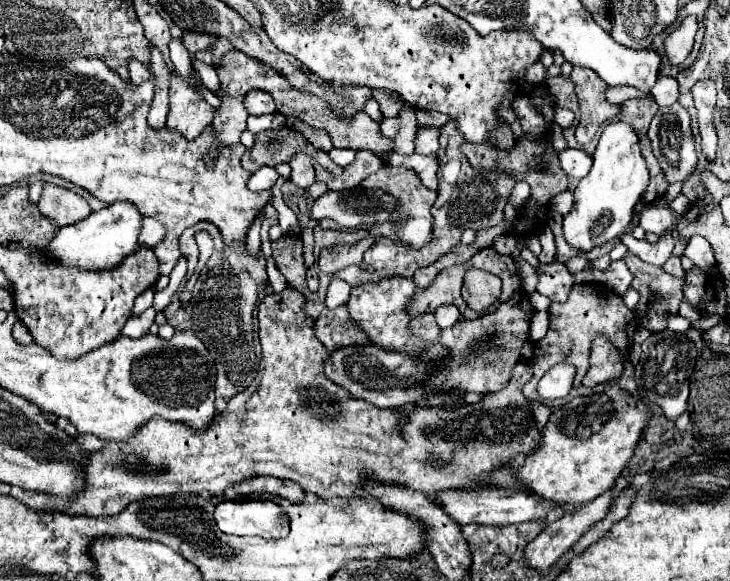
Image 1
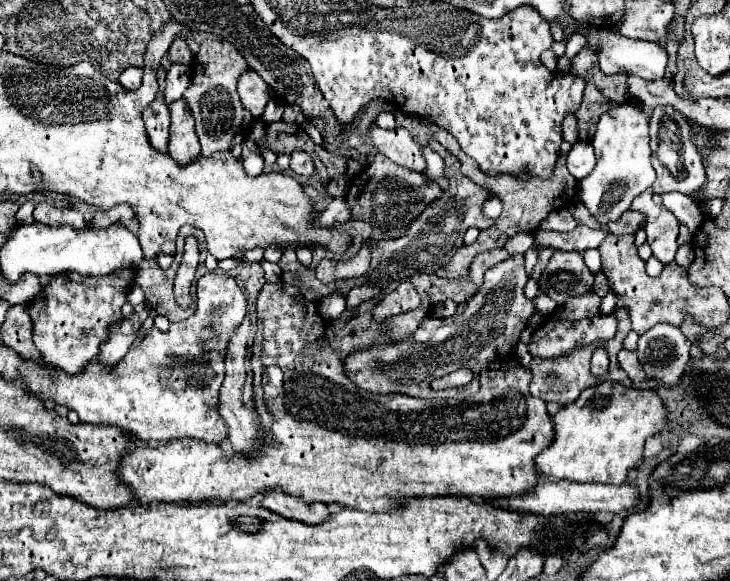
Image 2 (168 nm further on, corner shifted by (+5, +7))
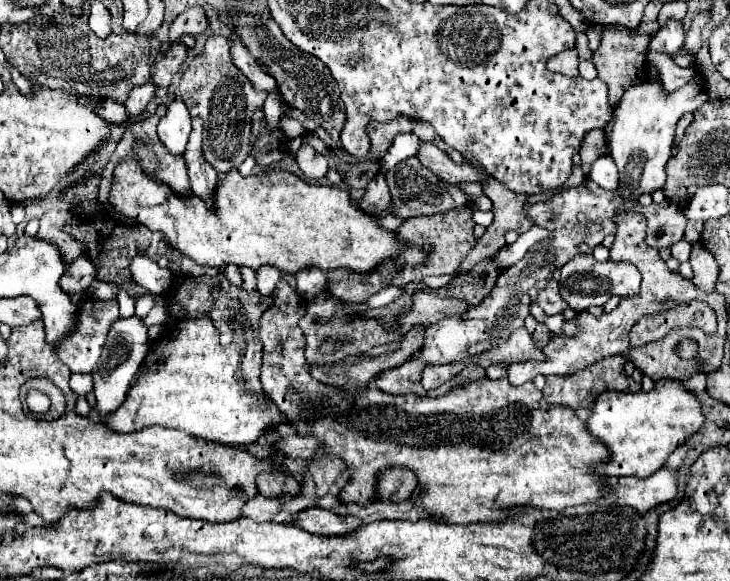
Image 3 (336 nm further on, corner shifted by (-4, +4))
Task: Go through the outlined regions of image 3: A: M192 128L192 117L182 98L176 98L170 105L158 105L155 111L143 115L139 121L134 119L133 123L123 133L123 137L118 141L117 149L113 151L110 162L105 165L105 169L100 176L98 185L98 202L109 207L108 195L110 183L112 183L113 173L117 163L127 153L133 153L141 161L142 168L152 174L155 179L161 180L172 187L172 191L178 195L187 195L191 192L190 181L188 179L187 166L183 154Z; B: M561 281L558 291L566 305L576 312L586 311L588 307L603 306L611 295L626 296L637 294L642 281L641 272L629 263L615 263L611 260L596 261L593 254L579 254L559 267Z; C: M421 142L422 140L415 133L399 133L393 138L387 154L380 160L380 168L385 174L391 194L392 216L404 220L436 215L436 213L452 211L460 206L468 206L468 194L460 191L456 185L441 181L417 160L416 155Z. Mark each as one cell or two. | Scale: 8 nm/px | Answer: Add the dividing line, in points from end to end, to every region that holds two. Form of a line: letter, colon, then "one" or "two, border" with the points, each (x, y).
A: two, border (167, 106), (164, 115), (156, 126), (156, 132), (160, 141), (173, 154), (182, 154)
B: one
C: two, border (415, 156), (404, 158), (391, 168), (383, 171)

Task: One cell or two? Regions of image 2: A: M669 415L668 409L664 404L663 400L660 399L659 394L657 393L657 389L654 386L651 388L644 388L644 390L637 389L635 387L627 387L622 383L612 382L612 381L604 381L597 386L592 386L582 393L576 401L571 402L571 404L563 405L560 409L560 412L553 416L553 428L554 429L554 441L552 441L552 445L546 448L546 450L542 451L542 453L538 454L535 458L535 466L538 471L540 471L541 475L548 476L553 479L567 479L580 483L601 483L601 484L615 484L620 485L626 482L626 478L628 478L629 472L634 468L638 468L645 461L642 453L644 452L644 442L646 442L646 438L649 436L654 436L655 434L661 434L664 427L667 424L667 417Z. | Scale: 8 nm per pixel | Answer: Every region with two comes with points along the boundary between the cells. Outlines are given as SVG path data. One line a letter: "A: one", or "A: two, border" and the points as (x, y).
A: one

